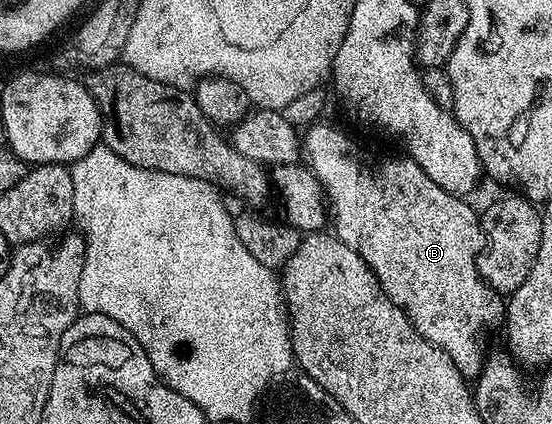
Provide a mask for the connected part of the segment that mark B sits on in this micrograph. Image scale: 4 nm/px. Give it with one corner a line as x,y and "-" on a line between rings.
316,121
308,126
305,134
302,136
301,143
305,148
306,166
312,174
316,175
320,183
323,184
325,199
329,204
329,215
333,220
333,233
342,243
349,245
349,249
356,251
365,261
365,265
369,265
369,269
377,277
377,281
381,285
383,292
391,298
393,305
397,305
403,310
405,317
409,317
413,329
417,329
417,333
421,333
421,337
425,337
432,345
440,347
445,353
449,353
453,365
457,365
457,369
464,377
478,376
479,371
483,368
483,361
485,358
485,350
483,351
483,334
486,333
487,327
493,326
498,319
500,322
505,315
504,296
500,294
500,292
494,291
494,289
479,276
479,255
483,251
483,244
485,242
480,212
478,210
474,211
474,209
466,203
468,202
466,198
451,195
449,192
446,192
445,189
441,189
441,186
431,181
424,169
421,169
421,166
417,165
413,159
408,157
401,157
401,159
378,159
377,156
370,155
367,151
362,151
341,128
334,127
331,123
323,122
324,121

